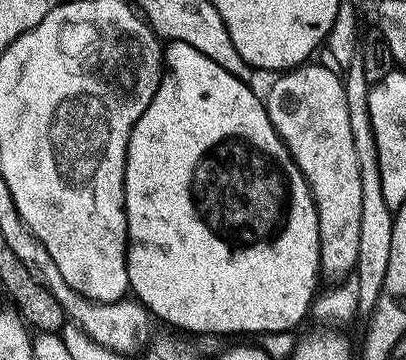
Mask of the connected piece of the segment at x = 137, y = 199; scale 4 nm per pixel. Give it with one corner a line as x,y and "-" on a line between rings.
173,41
166,49
166,72
163,74
160,89
156,92
156,97
153,99
151,107
146,111
146,115
142,115
142,119
138,119
128,144
128,158
126,159
126,173
124,175
124,210
128,212
128,284
135,300
143,305
157,322
158,320
165,321
166,324
173,325
174,328
181,329
184,333
192,333
191,335
215,333
225,339
231,339
235,333
256,333
255,335
291,333
298,330
297,328
304,320
309,320
310,314
313,312
313,302
318,296
316,277
321,276
320,224
318,223
316,204
302,171
296,165
296,161
290,155
288,148
284,146
284,141
278,135
278,131
270,123
267,104
262,100
261,94
259,97
248,84
247,80
240,80
230,71
223,70
222,67
214,63
214,60
207,58
201,51
195,50
194,47
188,46
184,42

